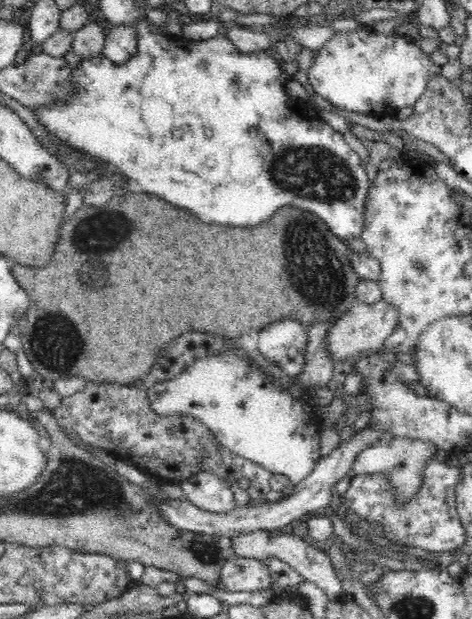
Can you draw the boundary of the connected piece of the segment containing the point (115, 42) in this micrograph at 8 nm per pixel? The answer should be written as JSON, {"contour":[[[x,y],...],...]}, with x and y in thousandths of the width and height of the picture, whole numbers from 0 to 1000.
{"contour":[[[242,42],[225,60],[216,86],[237,102],[267,102],[290,84],[288,45]]]}

